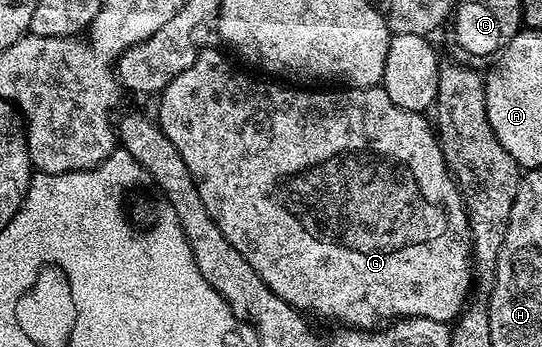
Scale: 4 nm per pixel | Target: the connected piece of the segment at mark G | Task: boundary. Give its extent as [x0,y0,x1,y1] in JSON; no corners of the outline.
[155,47,474,329]

